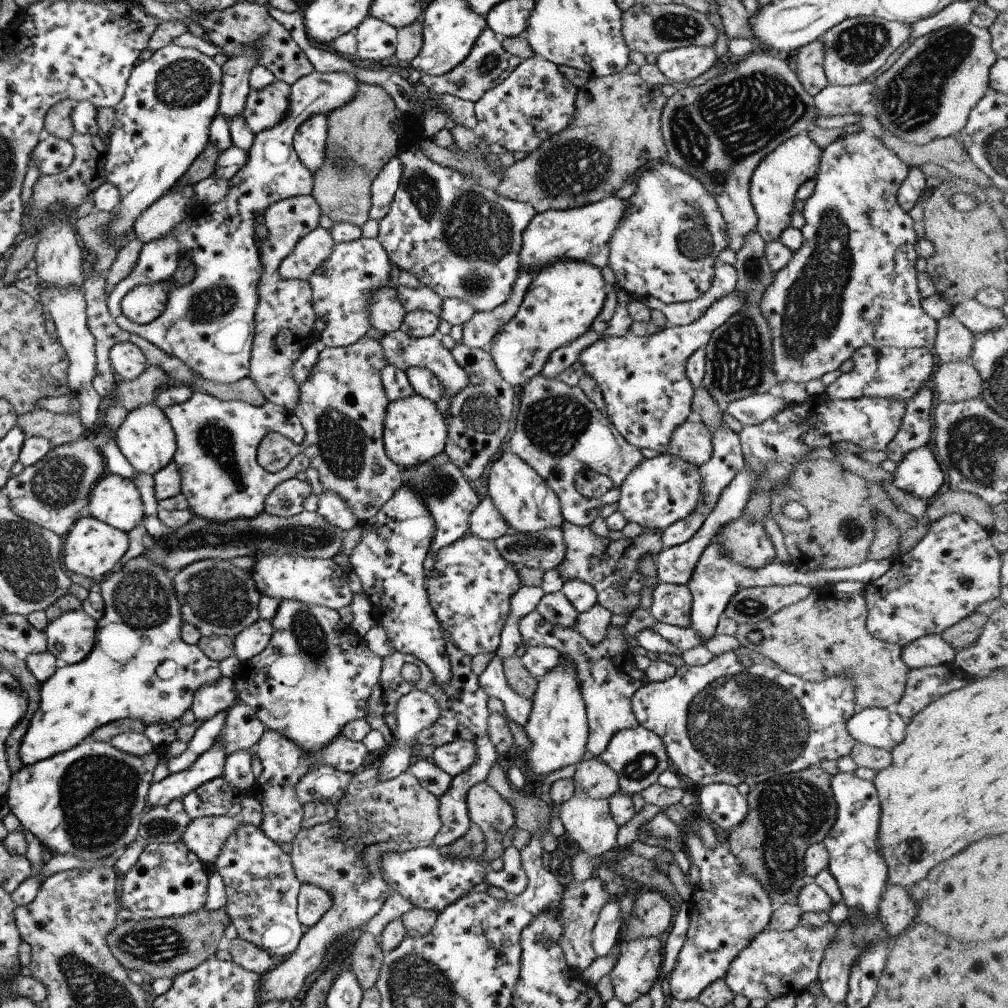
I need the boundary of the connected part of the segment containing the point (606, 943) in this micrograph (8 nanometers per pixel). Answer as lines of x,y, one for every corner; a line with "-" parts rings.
619,899
609,900
604,908
601,908
598,920
593,928
592,944
598,957
606,956
614,950
614,946
620,940
623,916
619,902

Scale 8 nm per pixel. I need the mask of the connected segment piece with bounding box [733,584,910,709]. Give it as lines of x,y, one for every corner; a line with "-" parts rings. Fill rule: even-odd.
834,585
812,588
811,593
796,604
782,608
768,620
753,624
739,624
733,634
740,647
746,647
767,656
784,672
799,676
805,681
820,682
828,677
846,675
852,682
855,692
855,701
859,709
868,707
882,707
893,709
903,695
909,668
901,657
901,646
887,643
873,637
867,629
867,602
857,593
839,594
834,592
-
752,630
759,630
763,634
761,644
749,642
746,634

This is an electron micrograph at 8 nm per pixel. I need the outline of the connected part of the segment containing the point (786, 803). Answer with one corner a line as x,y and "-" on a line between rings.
819,765
783,774
780,777
752,785
747,795
747,817
729,832
727,846
736,857
744,874
755,876
768,893
774,908
783,904
797,904
799,892
808,883
804,855
809,846
820,843
830,832
837,819
837,802
831,789
831,777

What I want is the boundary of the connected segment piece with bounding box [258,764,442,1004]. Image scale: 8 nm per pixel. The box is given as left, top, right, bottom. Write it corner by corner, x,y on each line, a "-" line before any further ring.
378,766
362,767
352,777
350,784
344,788
343,795
336,801
337,815
330,821
312,828
302,827
294,837
292,851
289,854
296,878
301,884
315,884
330,893
331,907
324,916
300,939
296,950
287,958
277,961
275,966
260,977
258,991
259,1002
291,1001
298,996
303,981
320,968
326,950
342,936
356,928
365,928
366,922
375,914
389,895
393,892
384,880
380,859
388,851
404,852
418,847
430,847
434,837
440,832
442,821
439,815
439,799
426,790
420,781
406,770
400,776
390,780
379,778

